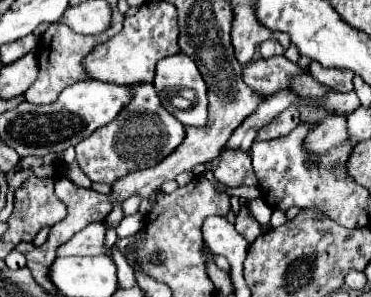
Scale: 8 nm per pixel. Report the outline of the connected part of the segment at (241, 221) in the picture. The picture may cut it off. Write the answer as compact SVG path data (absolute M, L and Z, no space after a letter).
M243 207L241 213L237 215L235 227L237 227L237 231L239 231L247 241L255 241L255 239L259 237L259 233L261 233L261 225L259 225L255 219L249 217L249 213L247 213L245 207Z

